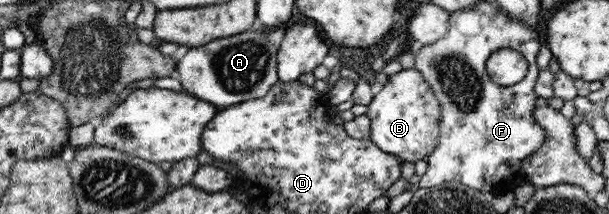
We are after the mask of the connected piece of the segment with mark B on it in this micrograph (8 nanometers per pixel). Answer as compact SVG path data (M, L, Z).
M414 68L401 69L399 72L389 75L387 82L375 92L366 107L367 111L364 115L370 123L370 142L373 142L380 150L397 156L401 162L415 163L422 159L425 160L438 145L439 103L433 95L429 83L425 82L423 75Z

